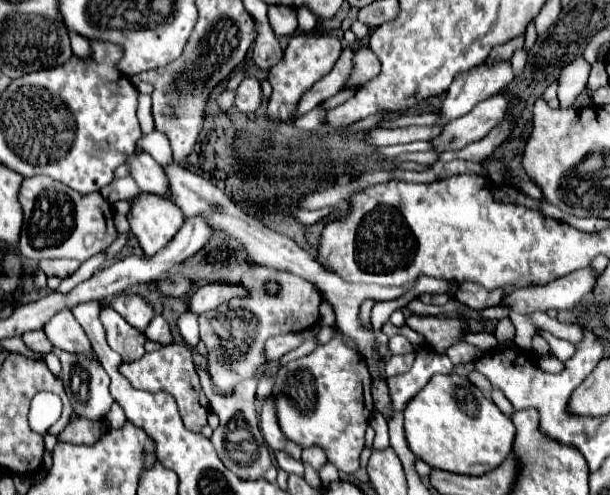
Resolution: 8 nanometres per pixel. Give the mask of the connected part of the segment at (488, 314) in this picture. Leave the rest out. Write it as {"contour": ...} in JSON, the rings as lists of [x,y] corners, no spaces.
{"contour":[[[492,306],[482,309],[480,312],[482,313],[483,320],[498,321],[501,318],[508,316],[510,311],[506,308],[503,309],[500,306]]]}

